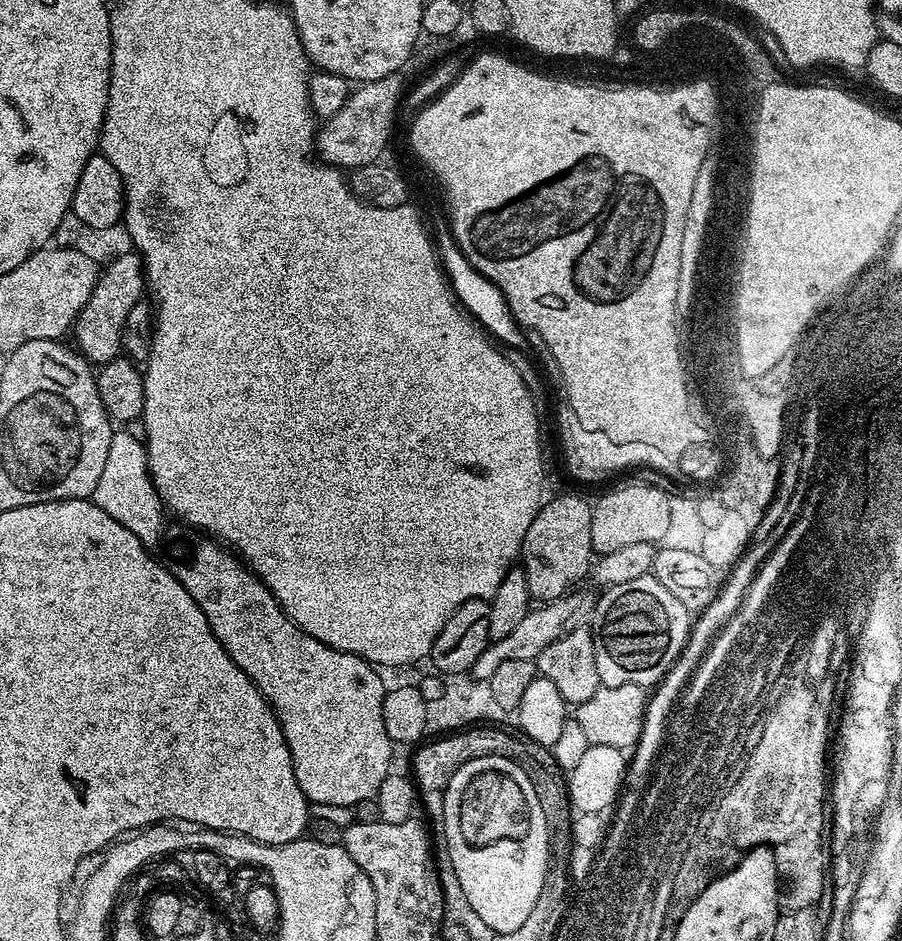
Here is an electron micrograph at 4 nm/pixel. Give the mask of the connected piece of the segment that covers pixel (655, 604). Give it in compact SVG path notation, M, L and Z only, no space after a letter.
M645 574L634 578L631 582L622 582L613 588L603 589L599 593L600 601L596 604L596 609L592 612L592 621L590 627L592 630L592 653L594 654L594 662L598 666L598 678L603 686L630 686L637 684L645 690L656 686L668 673L668 669L672 667L676 659L679 658L680 652L683 650L688 641L690 631L690 613L686 610L686 606L682 606L682 602L678 602L678 598L674 598L674 594L670 594L670 590L666 590L666 586L662 586L662 582L658 582L651 574Z

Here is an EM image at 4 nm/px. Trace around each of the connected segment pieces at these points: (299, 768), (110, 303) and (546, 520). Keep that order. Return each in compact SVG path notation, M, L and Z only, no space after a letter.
M192 535L196 536L184 536L181 540L176 540L169 546L166 567L168 571L174 574L174 578L178 578L178 582L182 582L186 594L190 594L190 598L194 598L194 602L198 602L202 614L206 614L206 622L210 622L210 630L214 630L214 638L218 638L218 642L222 642L226 654L230 654L230 658L234 658L234 662L252 681L254 681L256 689L258 689L259 692L268 699L269 704L272 705L273 712L275 712L276 717L280 719L280 725L282 726L284 737L286 738L286 746L292 755L292 761L294 762L294 778L298 778L298 786L302 786L302 794L304 797L312 804L346 806L347 808L356 808L360 806L363 800L371 801L373 797L375 797L378 789L382 786L384 779L393 771L392 751L394 751L394 745L392 739L386 734L386 722L382 722L382 702L384 701L386 683L384 684L383 678L379 676L381 673L377 671L373 665L369 664L367 660L358 658L354 654L346 654L342 650L334 650L330 646L318 642L318 638L314 638L310 634L303 632L301 628L280 609L280 604L274 598L272 591L260 581L260 577L248 567L247 563L245 563L233 549L225 546L221 541L213 538L211 535Z
M121 251L103 265L100 277L90 294L90 302L80 311L74 325L75 347L85 360L96 366L103 366L121 355L124 343L126 318L135 304L141 303L145 288L143 259L135 251Z
M556 496L541 503L520 547L520 556L524 560L522 569L533 601L547 602L567 596L583 576L585 579L589 575L594 563L590 538L592 509L593 505L580 496Z

